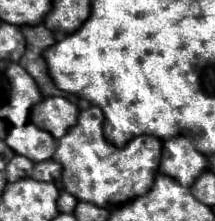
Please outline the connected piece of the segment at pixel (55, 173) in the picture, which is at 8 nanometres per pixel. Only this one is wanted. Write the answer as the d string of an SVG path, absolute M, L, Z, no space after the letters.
M52 159L34 165L32 179L36 179L36 181L58 181L60 177L62 177L62 167L60 167L60 163L56 163Z

